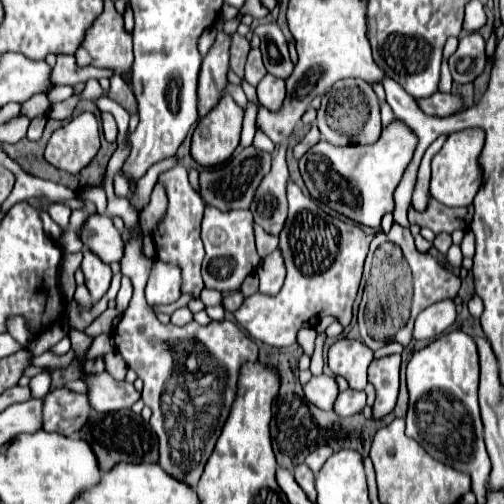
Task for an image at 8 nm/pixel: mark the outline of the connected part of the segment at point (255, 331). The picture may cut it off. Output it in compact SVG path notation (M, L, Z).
M292 181L288 183L288 205L288 219L280 233L280 249L288 269L284 287L278 295L254 293L246 297L244 305L234 313L236 321L254 339L272 347L294 345L298 331L306 325L314 327L320 313L328 313L336 317L342 327L348 327L370 245L356 223L344 221L336 211L306 197Z

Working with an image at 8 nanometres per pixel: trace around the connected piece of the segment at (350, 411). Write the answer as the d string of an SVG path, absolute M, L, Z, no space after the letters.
M342 391L334 403L334 411L340 417L350 417L360 413L366 407L366 393L364 391Z

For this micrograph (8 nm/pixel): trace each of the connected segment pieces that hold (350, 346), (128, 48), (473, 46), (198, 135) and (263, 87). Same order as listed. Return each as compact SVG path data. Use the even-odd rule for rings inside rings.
M338 339L328 349L328 365L336 375L348 379L352 389L364 389L368 383L368 367L372 351L356 339Z
M104 3L104 13L92 23L84 43L76 51L78 65L108 67L128 71L132 65L132 33L124 29L122 15L112 3Z
M480 33L460 37L456 53L450 57L450 71L456 83L472 83L486 69L486 41Z
M224 95L224 99L200 119L192 135L192 159L202 167L214 167L228 161L240 141L242 117L244 111L230 95Z
M266 75L260 85L256 87L258 91L258 101L268 107L268 111L276 111L282 107L284 103L284 95L286 95L286 83L284 79L278 79L274 75Z

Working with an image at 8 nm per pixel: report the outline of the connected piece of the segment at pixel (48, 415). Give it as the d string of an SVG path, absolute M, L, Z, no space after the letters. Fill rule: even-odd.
M66 387L54 389L44 397L44 431L78 437L90 411L92 407L86 395L74 393Z

